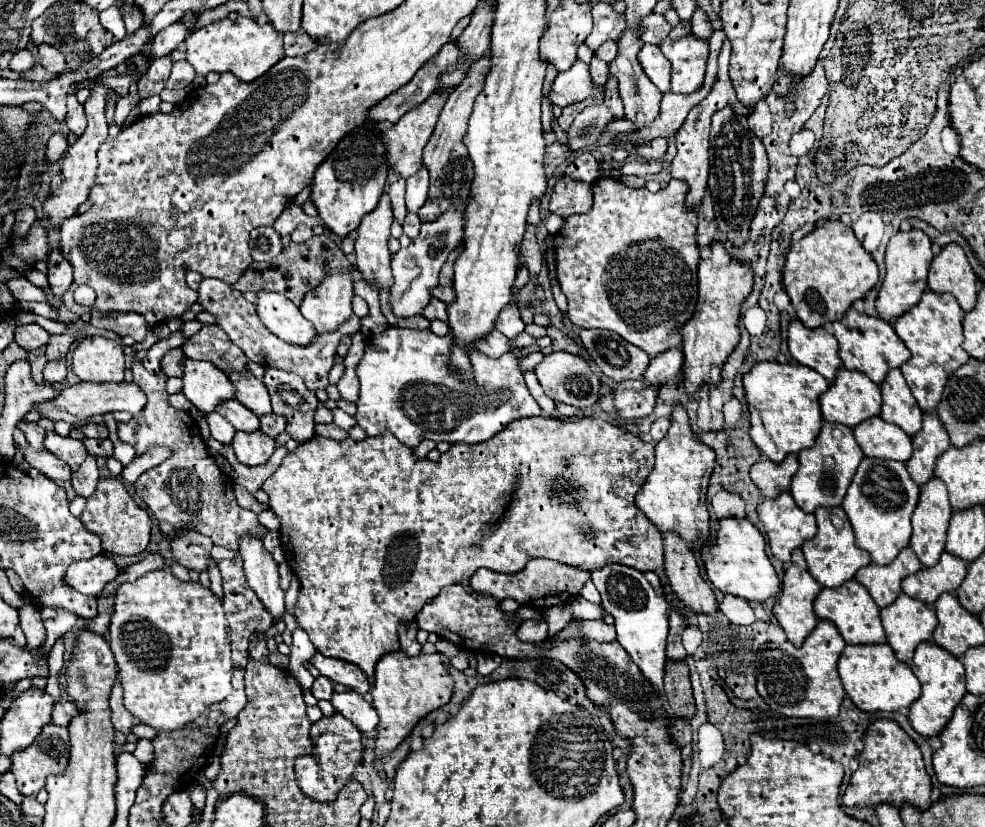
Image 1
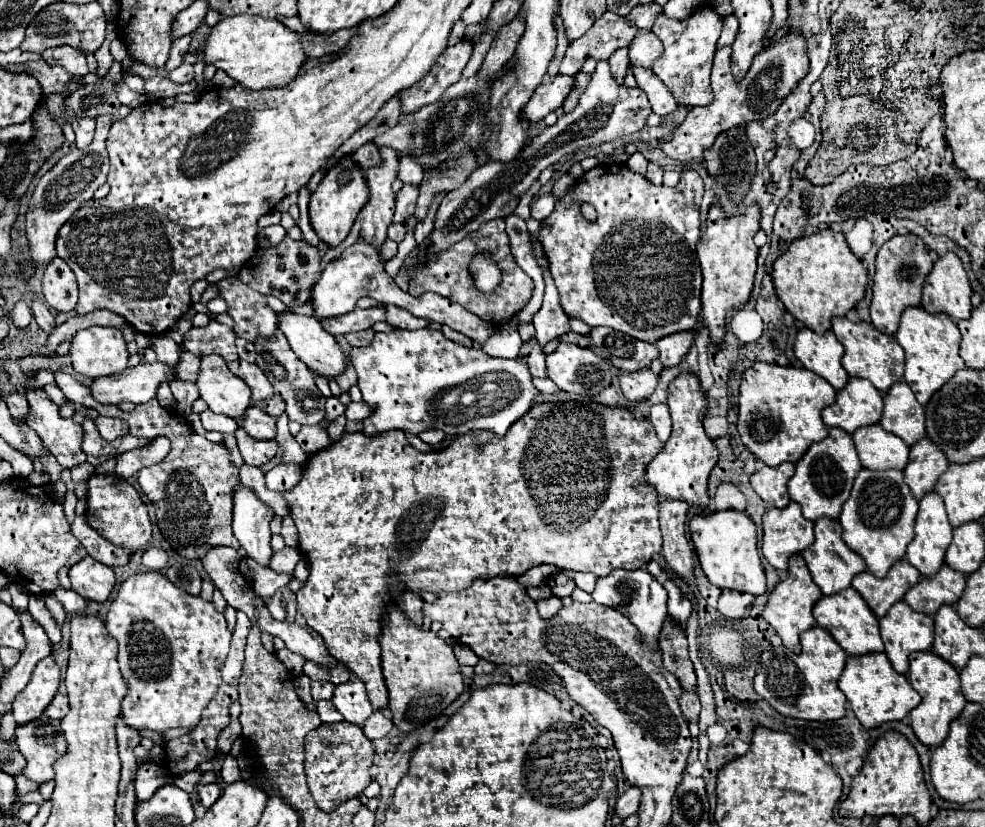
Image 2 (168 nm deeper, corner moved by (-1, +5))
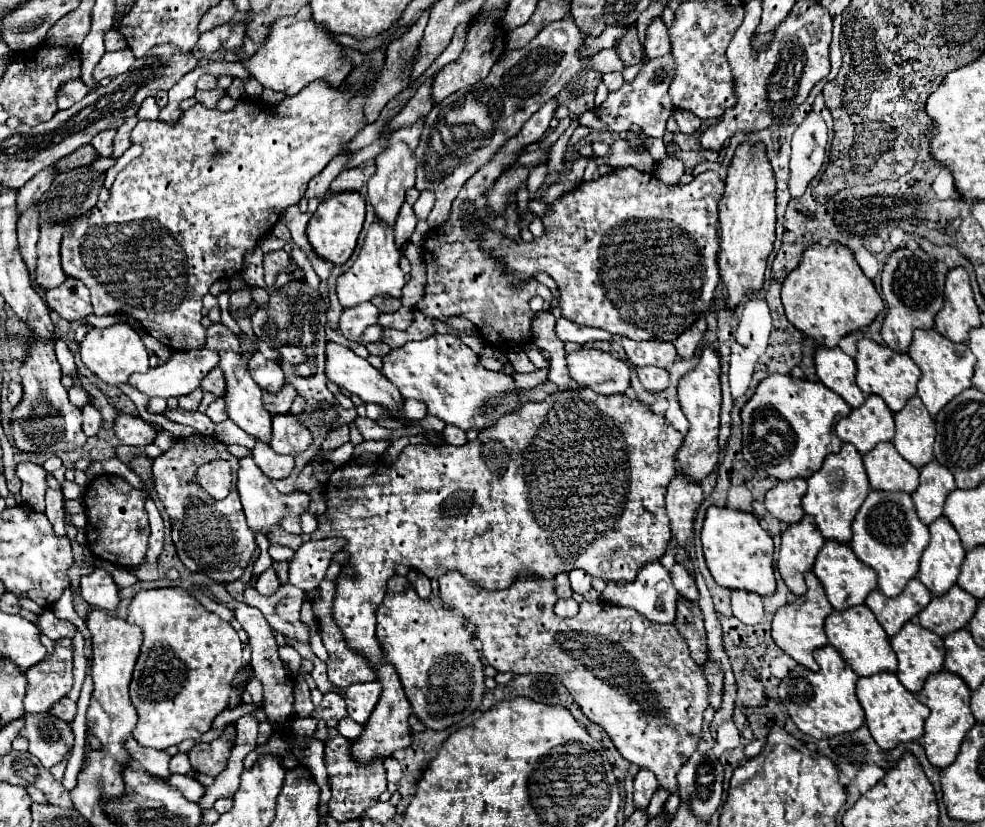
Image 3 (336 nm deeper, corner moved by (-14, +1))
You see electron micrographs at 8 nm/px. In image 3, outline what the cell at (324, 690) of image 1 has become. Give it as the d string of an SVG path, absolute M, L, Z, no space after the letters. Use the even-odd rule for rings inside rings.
M327 693L323 697L323 701L315 707L315 711L311 713L311 717L315 719L323 719L323 721L339 721L343 717L347 717L347 707L345 707L345 699L339 693Z

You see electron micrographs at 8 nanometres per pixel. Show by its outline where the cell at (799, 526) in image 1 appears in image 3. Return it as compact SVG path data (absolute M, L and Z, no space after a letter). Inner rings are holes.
M805 515L799 523L789 525L787 531L781 535L777 569L793 595L803 595L807 591L803 575L805 571L813 569L815 557L821 551L823 543L825 539L811 515Z

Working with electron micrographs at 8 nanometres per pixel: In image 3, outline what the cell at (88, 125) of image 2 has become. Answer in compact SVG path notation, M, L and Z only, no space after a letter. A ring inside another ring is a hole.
M101 131L99 135L93 137L91 145L95 147L95 151L101 155L101 157L111 157L113 153L113 137L115 137L115 131Z

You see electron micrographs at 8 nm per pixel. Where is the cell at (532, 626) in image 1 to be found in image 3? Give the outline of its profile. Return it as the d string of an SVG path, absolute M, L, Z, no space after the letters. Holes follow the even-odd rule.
M559 599L557 605L555 605L555 613L559 617L575 617L579 611L579 603L575 599Z

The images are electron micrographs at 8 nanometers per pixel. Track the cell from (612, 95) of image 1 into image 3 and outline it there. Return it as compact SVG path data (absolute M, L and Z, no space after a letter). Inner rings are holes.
M635 25L627 27L627 33L621 39L617 39L615 47L617 47L617 53L619 53L625 67L637 65L637 63L643 61L643 49L641 49L641 43L637 39Z

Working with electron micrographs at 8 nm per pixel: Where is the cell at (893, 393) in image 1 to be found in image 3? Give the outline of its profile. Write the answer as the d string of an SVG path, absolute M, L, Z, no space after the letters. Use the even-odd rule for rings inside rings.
M911 397L907 401L907 405L895 415L895 439L893 445L897 449L897 453L901 457L905 457L905 461L909 461L913 467L921 469L923 465L927 465L933 459L933 441L935 441L935 423L931 419L931 415L927 413L925 405L919 401L919 397Z

